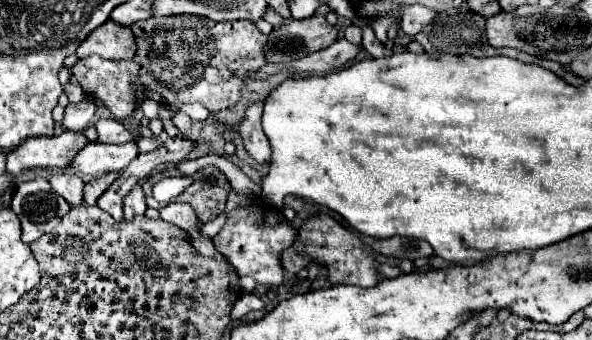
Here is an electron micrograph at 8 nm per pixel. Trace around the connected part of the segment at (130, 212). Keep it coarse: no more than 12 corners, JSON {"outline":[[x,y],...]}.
{"outline":[[136,185],[124,199],[124,219],[146,211],[142,187]]}

